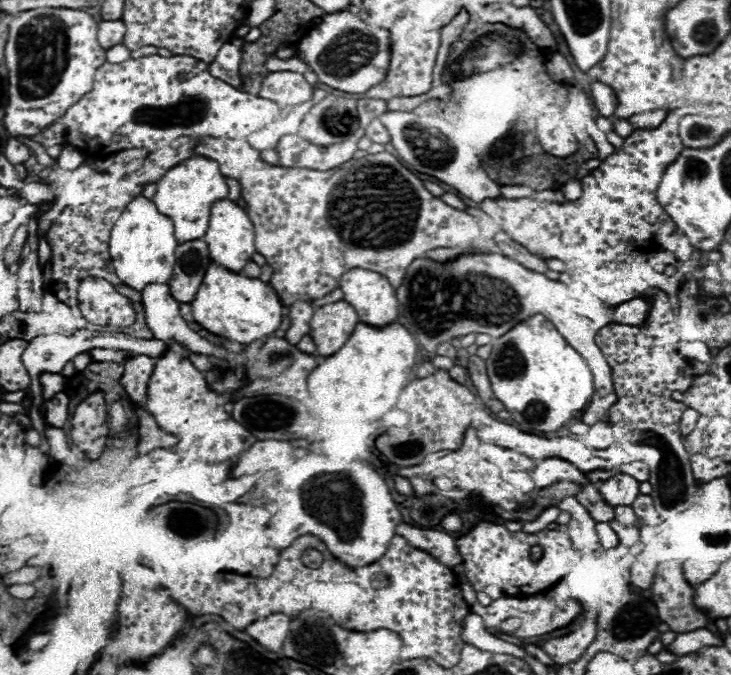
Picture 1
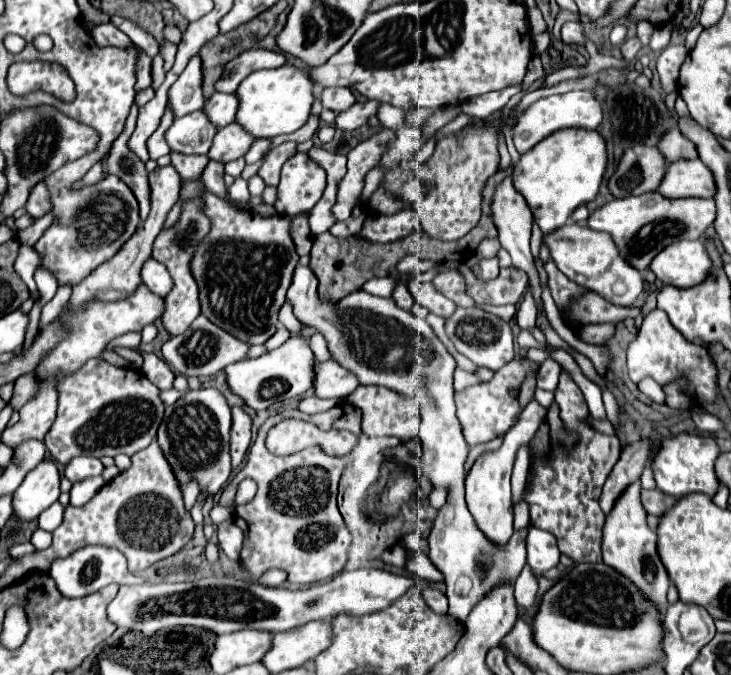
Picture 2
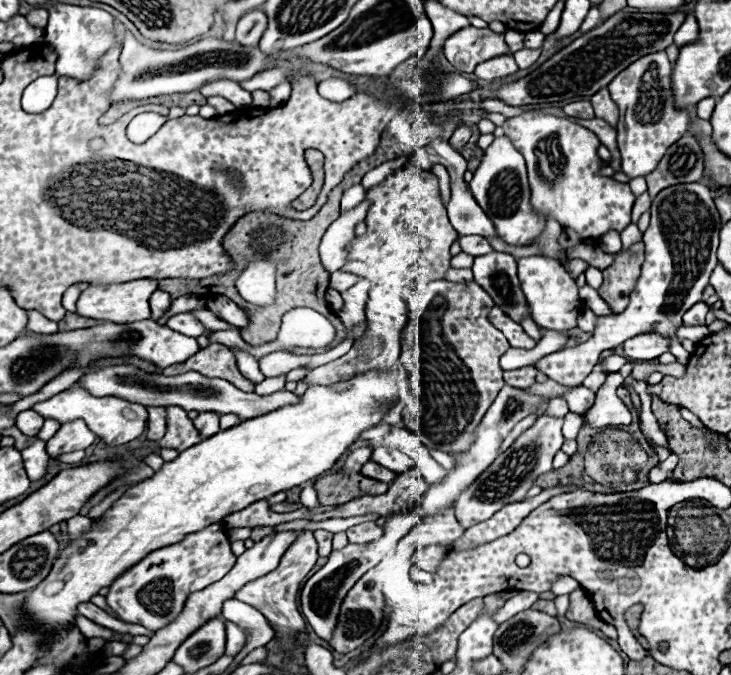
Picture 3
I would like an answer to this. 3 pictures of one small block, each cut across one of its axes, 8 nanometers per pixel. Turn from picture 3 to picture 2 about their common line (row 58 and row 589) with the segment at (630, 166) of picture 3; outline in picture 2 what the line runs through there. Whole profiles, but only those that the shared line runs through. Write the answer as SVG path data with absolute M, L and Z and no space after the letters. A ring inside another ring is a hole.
M640 482L632 484L616 500L614 510L608 514L604 524L602 556L610 568L614 568L616 572L622 572L622 576L626 576L640 592L646 592L646 596L650 596L650 600L658 604L658 612L662 612L660 624L664 626L664 612L668 608L666 594L668 594L670 580L656 552L656 534L646 524L646 510L642 508L642 502L640 502Z

